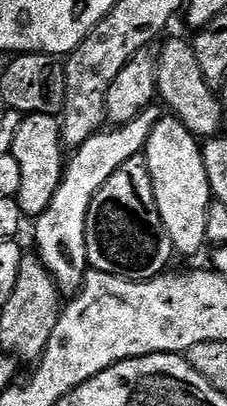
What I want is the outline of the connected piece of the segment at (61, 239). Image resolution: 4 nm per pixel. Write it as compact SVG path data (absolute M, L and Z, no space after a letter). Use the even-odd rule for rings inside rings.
M158 106L146 107L137 118L128 123L112 126L110 129L100 130L99 134L89 137L80 147L74 148L75 155L66 160L63 180L53 193L53 201L49 201L49 209L41 213L34 220L35 243L39 260L49 269L49 273L55 278L59 287L59 294L63 297L74 297L83 287L83 279L87 276L89 264L87 262L87 214L93 197L129 161L134 155L143 155L149 133L157 125L161 117ZM111 130L111 131L107 131Z

